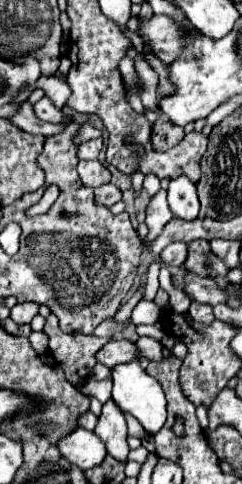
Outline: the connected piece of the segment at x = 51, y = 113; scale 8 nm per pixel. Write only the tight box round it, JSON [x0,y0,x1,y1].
[33,97,63,123]

